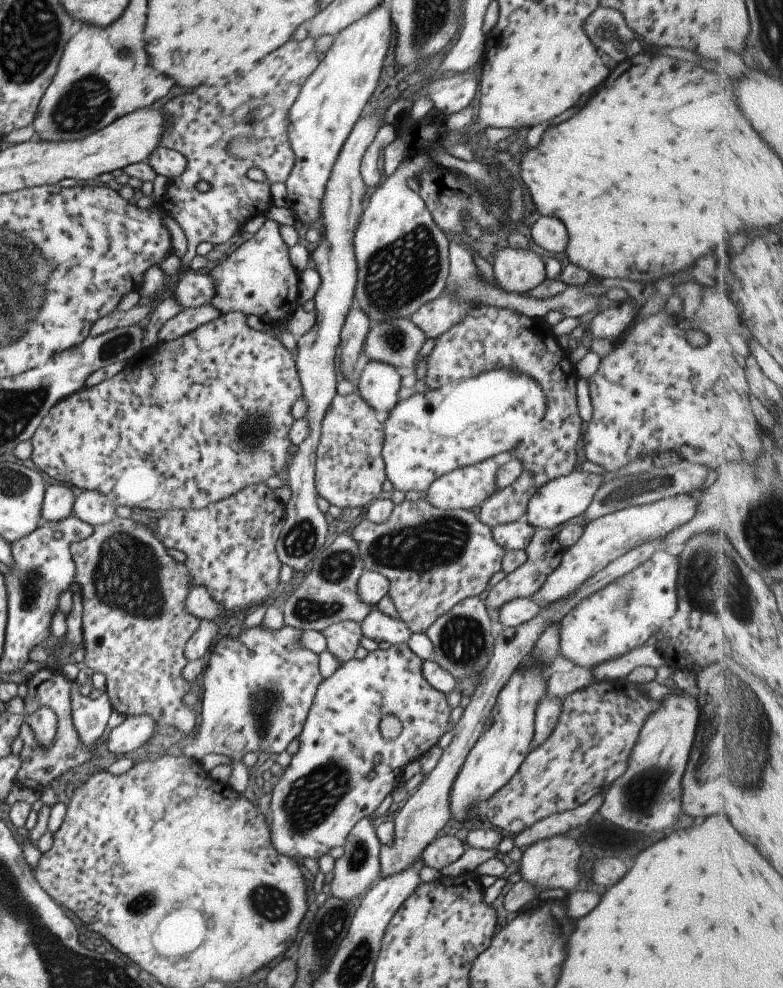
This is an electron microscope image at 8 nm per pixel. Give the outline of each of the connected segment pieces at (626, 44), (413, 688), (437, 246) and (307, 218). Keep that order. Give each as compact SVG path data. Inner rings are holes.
M598 7L582 24L592 44L606 52L612 61L620 62L645 51L645 46L636 40L621 12L613 8Z
M397 644L390 646L388 650L376 649L370 651L366 655L366 658L362 660L356 658L347 660L342 663L342 666L340 666L332 676L323 679L318 685L306 722L304 723L302 732L298 736L300 742L299 749L297 753L292 756L287 769L282 769L282 775L278 778L278 781L274 784L274 788L271 791L272 799L268 815L270 834L272 834L272 836L270 836L270 842L276 846L276 850L278 850L279 853L294 858L294 860L298 862L302 862L306 859L318 861L320 856L329 854L332 848L344 846L346 840L348 840L348 836L350 836L350 832L352 832L352 828L354 828L362 818L368 818L371 814L374 814L387 795L392 794L394 789L402 784L404 766L414 760L422 758L432 746L438 744L438 741L446 732L454 730L454 723L450 721L452 707L446 701L445 694L434 690L434 688L428 684L428 681L422 674L422 665L423 660L420 660L420 658L408 648L407 644ZM384 716L396 716L396 718L402 722L402 732L400 732L398 738L394 738L394 740L384 740L384 738L382 738L382 734L380 734L380 720L382 720Z
M428 153L416 154L416 156L407 156L396 169L394 174L382 184L378 185L376 190L369 196L368 206L363 208L360 216L360 222L358 222L356 230L354 231L352 248L354 250L354 256L357 262L357 282L354 292L354 302L358 304L358 308L362 308L362 312L366 312L366 316L370 318L370 326L376 326L376 323L385 323L386 318L390 320L398 320L398 318L410 318L419 308L422 308L424 304L436 300L442 292L446 290L446 282L449 278L449 240L446 237L446 233L434 222L433 216L430 214L429 208L426 208L425 200L414 192L409 185L409 181L416 177L418 172L422 172L424 168L433 166L434 163Z
M388 1L378 4L378 8L366 12L366 16L338 33L325 58L304 83L288 116L288 138L296 160L285 182L285 202L296 214L296 221L310 225L322 216L320 206L338 154L378 86L380 70L384 66L392 38L391 8Z

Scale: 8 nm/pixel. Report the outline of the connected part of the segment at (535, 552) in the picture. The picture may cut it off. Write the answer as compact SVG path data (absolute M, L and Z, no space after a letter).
M536 529L530 544L525 548L526 562L506 574L500 582L492 586L489 590L489 595L485 603L493 617L497 614L498 608L502 608L510 600L516 600L518 598L530 599L539 590L542 590L542 586L546 584L547 576L560 566L564 550L565 548L560 545L557 534L553 529Z

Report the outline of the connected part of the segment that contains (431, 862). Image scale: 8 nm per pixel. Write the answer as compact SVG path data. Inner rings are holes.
M445 835L427 844L420 858L430 867L441 871L456 862L464 854L465 847L466 844L456 835Z

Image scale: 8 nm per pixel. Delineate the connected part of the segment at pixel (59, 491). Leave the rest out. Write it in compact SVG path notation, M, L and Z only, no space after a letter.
M50 484L46 486L42 503L43 521L60 522L72 514L75 496L64 484Z

